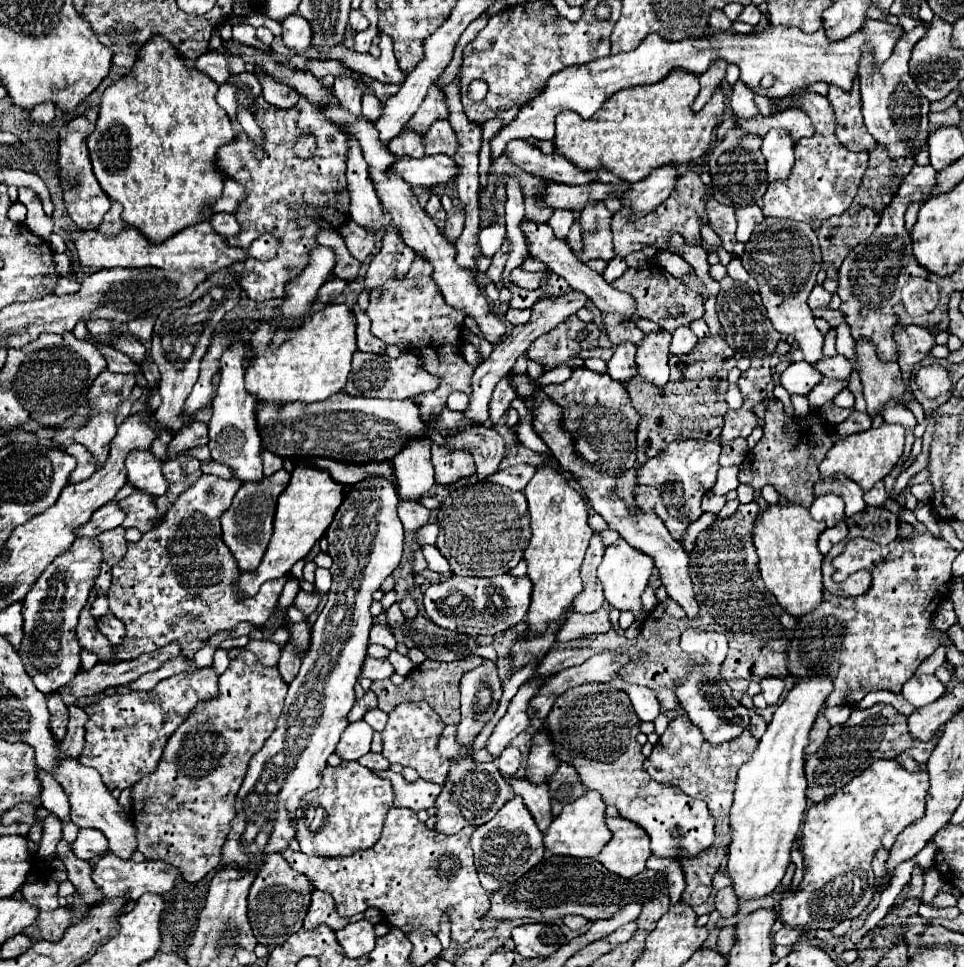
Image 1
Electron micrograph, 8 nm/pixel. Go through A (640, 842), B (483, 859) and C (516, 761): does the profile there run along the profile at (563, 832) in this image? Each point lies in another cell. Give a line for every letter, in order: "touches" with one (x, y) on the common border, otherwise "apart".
A: touches (610, 836)
B: touches (542, 842)
C: apart

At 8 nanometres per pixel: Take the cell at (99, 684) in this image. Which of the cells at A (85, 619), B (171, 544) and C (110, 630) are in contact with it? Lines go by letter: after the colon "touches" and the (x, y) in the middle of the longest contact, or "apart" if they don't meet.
A: touches (107, 662)
B: touches (152, 651)
C: apart

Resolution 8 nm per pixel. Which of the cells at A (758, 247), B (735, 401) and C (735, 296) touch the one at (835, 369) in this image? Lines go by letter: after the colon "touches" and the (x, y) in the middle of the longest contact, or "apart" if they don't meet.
A: touches (818, 359)
B: apart
C: apart

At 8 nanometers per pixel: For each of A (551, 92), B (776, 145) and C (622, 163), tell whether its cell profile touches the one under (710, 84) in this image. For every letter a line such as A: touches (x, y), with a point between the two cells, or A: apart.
A: touches (712, 63)
B: apart
C: touches (696, 97)

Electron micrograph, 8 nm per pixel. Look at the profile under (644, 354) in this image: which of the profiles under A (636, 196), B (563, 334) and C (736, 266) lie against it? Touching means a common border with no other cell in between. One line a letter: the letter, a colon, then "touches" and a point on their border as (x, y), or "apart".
A: apart
B: apart
C: apart

